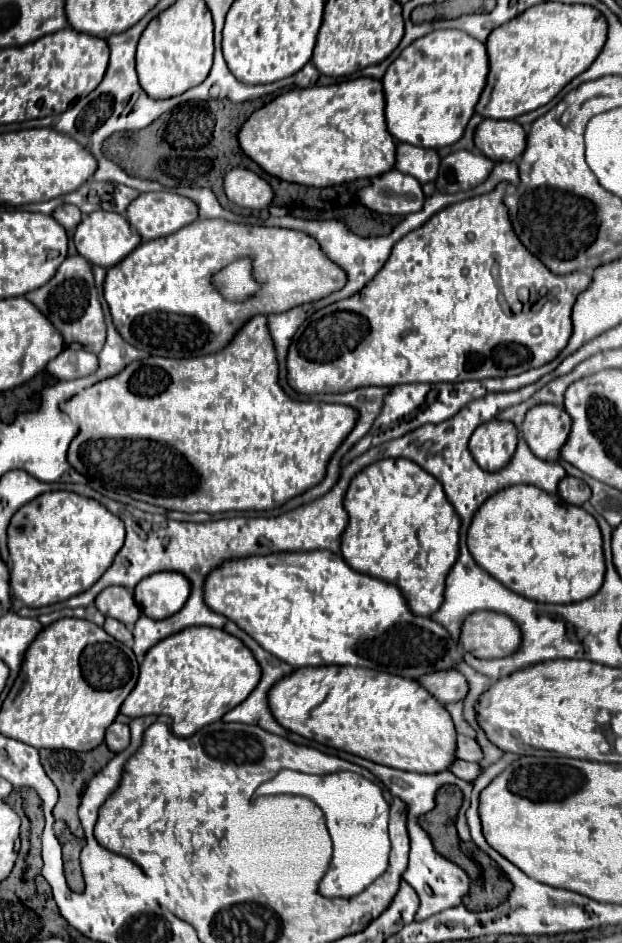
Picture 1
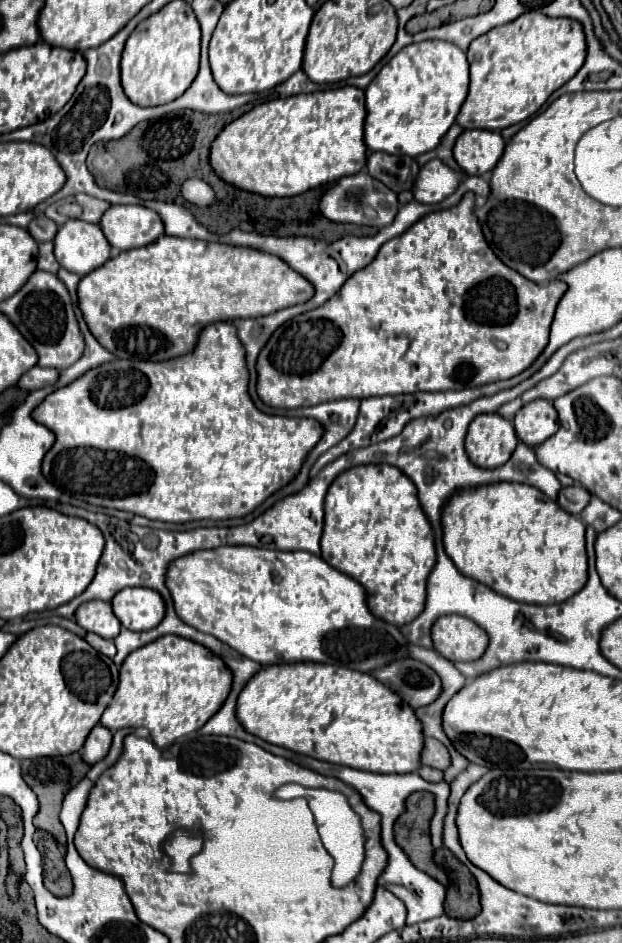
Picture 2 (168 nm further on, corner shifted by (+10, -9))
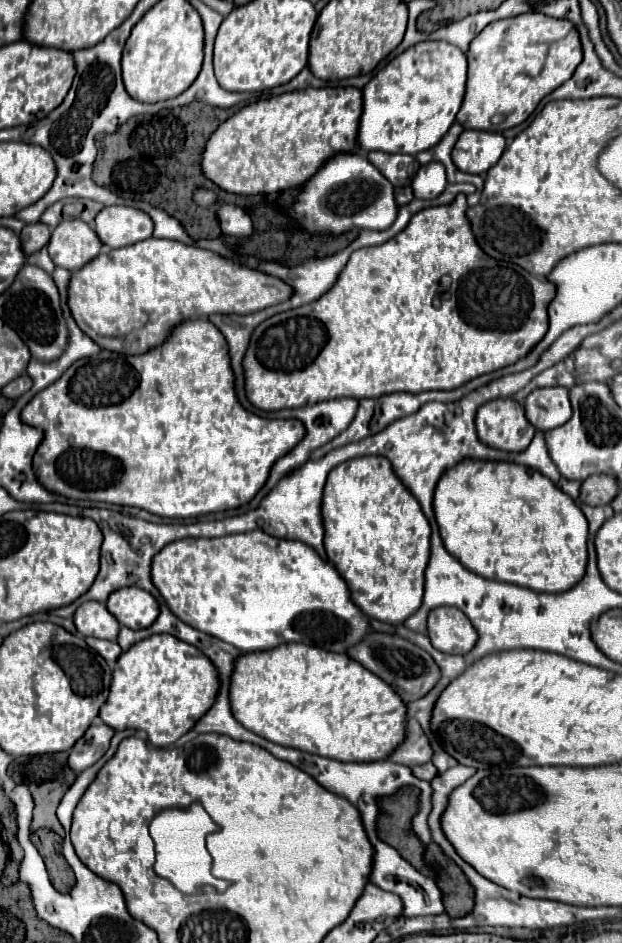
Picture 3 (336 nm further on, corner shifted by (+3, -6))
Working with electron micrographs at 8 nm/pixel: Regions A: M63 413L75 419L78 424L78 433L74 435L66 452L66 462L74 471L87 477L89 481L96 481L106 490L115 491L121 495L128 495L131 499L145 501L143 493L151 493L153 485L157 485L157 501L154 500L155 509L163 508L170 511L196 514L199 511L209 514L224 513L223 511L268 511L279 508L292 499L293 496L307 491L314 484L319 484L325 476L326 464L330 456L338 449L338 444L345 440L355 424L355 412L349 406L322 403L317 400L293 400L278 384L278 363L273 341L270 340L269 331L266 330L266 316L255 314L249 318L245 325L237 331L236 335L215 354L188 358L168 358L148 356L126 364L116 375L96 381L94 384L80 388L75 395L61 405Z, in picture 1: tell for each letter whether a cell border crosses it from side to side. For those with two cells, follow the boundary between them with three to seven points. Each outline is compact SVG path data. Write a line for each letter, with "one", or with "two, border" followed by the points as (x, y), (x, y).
A: one

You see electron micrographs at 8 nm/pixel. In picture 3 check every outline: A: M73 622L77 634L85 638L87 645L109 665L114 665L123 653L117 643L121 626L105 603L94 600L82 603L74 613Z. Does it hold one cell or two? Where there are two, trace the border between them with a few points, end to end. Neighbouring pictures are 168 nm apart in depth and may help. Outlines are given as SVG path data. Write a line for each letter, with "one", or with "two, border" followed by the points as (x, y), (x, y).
A: two, border (85, 638), (87, 636), (95, 636), (97, 638), (116, 640)

